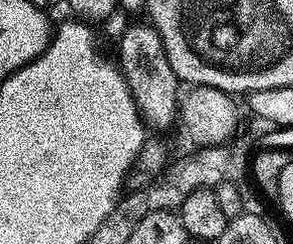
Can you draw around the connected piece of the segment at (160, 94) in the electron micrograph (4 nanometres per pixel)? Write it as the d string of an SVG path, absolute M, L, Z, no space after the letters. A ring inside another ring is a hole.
M151 23L144 25L128 25L120 33L120 57L118 64L120 74L126 79L130 93L136 103L141 117L153 130L168 129L178 117L178 102L182 97L182 83L174 75L174 67L170 67L170 59L166 59L166 47L162 47L162 39Z

